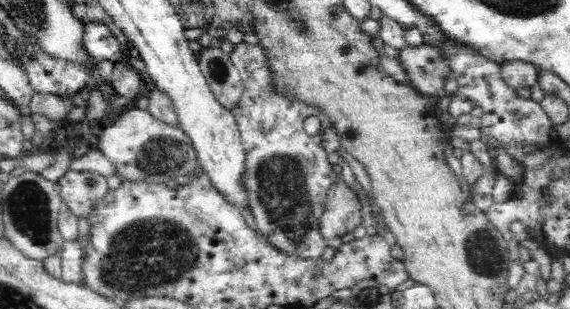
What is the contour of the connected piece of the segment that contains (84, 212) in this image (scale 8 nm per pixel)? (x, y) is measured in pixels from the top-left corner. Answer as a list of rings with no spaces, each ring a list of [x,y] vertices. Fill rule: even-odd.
[[[70,169],[58,179],[56,185],[59,197],[69,210],[77,217],[85,218],[90,216],[95,201],[102,200],[110,190],[106,176]],[[88,179],[95,180],[95,184],[90,186]]]

